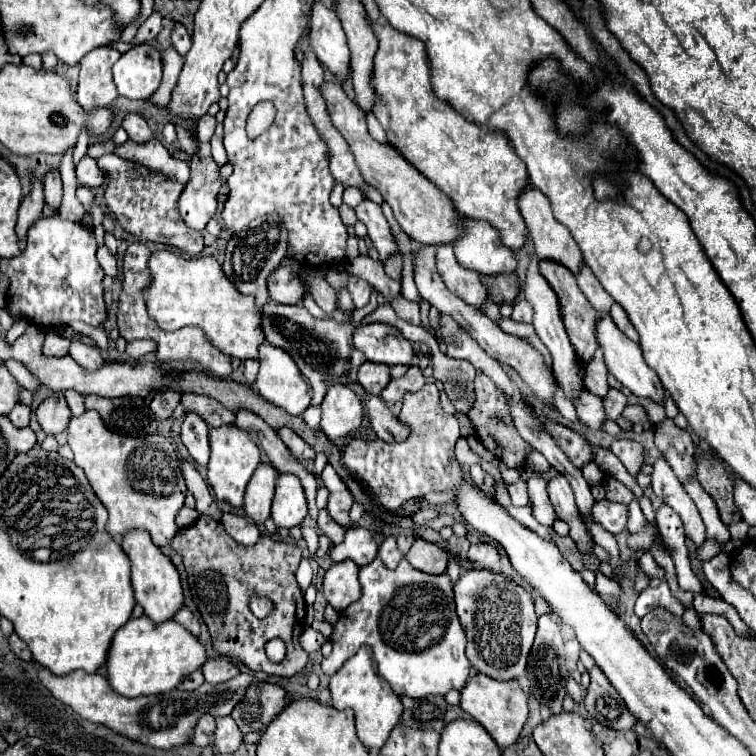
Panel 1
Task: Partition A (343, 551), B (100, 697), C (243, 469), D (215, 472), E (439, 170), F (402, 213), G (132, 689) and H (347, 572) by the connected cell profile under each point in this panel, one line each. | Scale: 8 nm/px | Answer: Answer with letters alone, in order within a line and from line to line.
A
B
C D
E
F
G
H

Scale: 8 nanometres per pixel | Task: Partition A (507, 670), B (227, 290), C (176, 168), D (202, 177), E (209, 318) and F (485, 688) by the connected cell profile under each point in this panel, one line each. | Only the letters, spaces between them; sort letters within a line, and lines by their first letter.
A
B E
C
D
F

